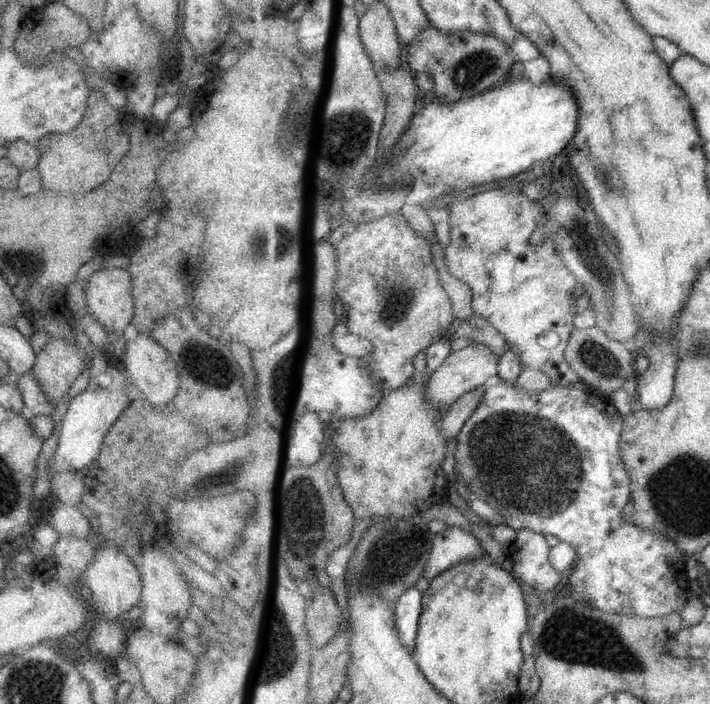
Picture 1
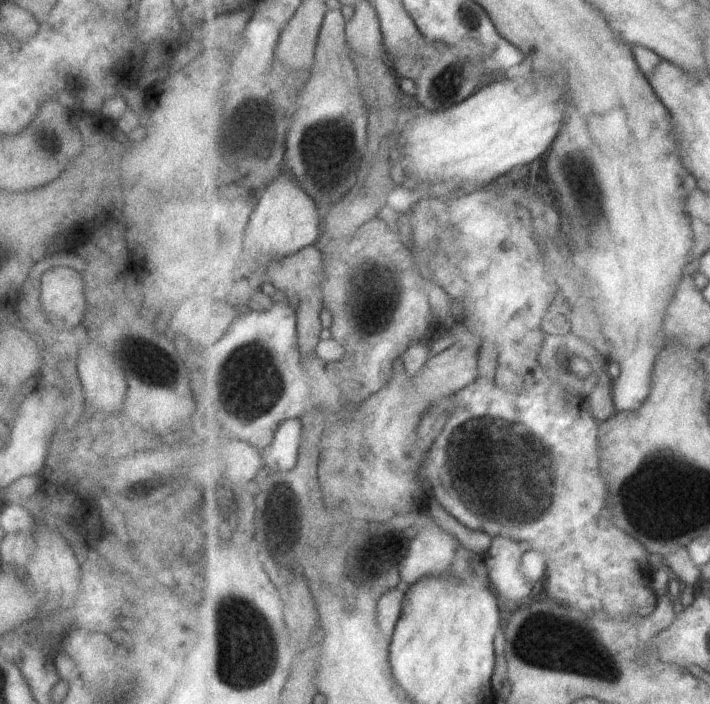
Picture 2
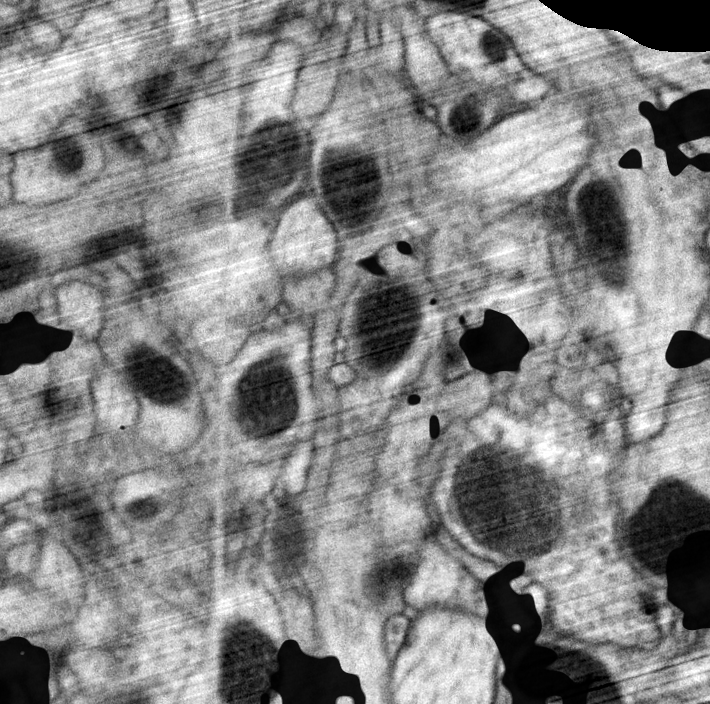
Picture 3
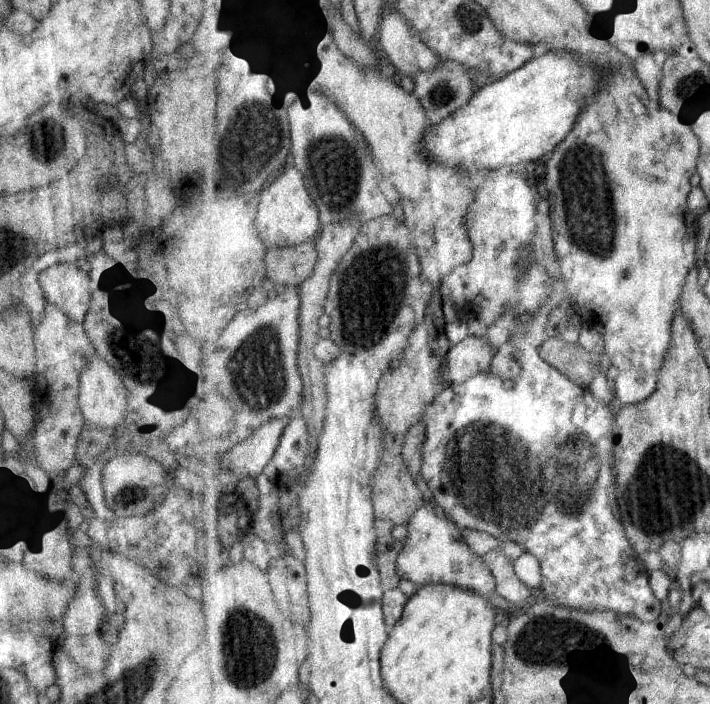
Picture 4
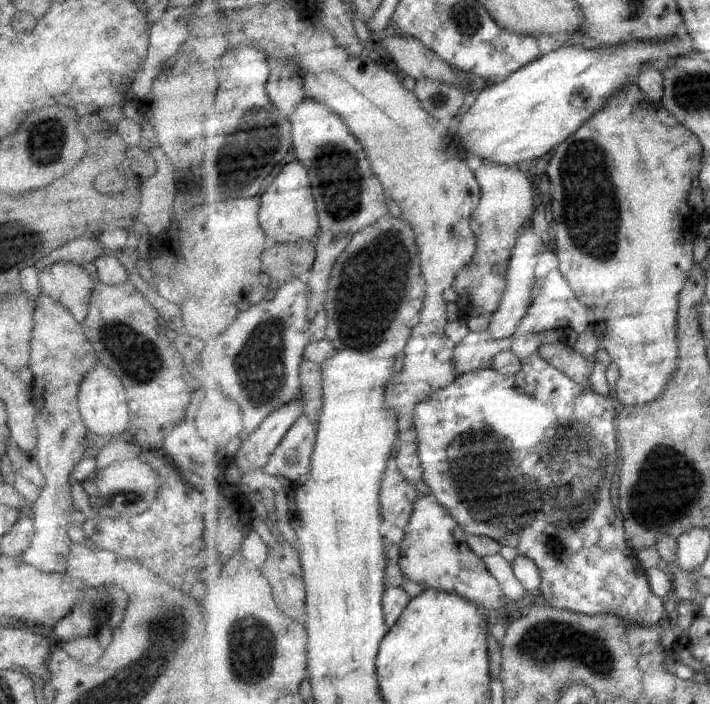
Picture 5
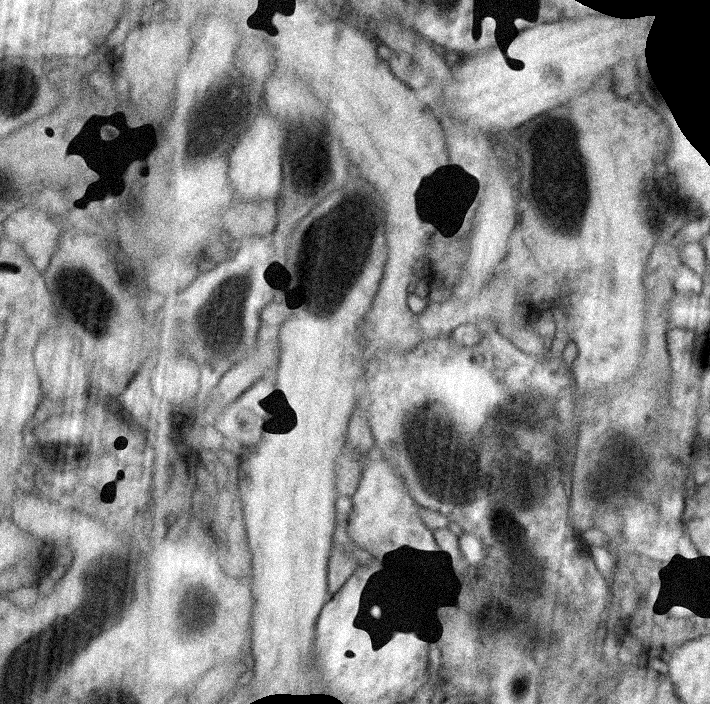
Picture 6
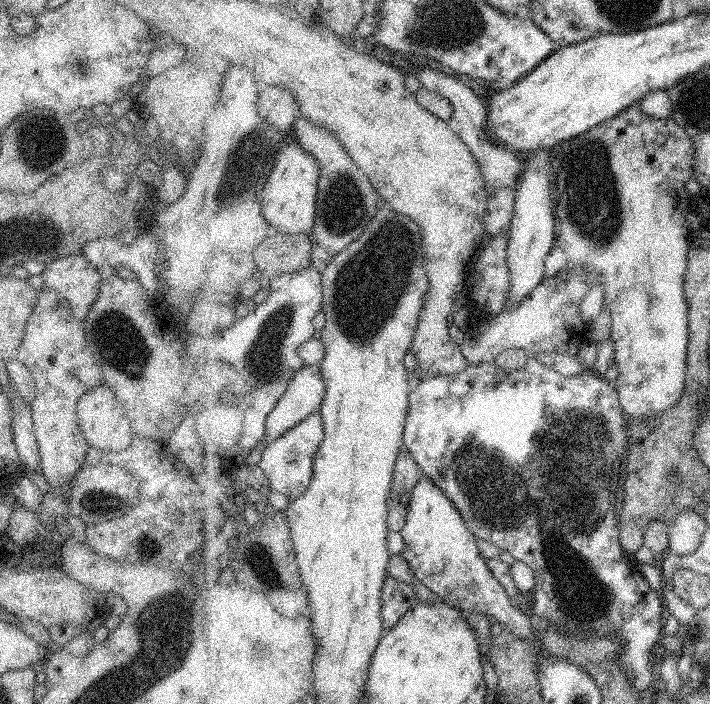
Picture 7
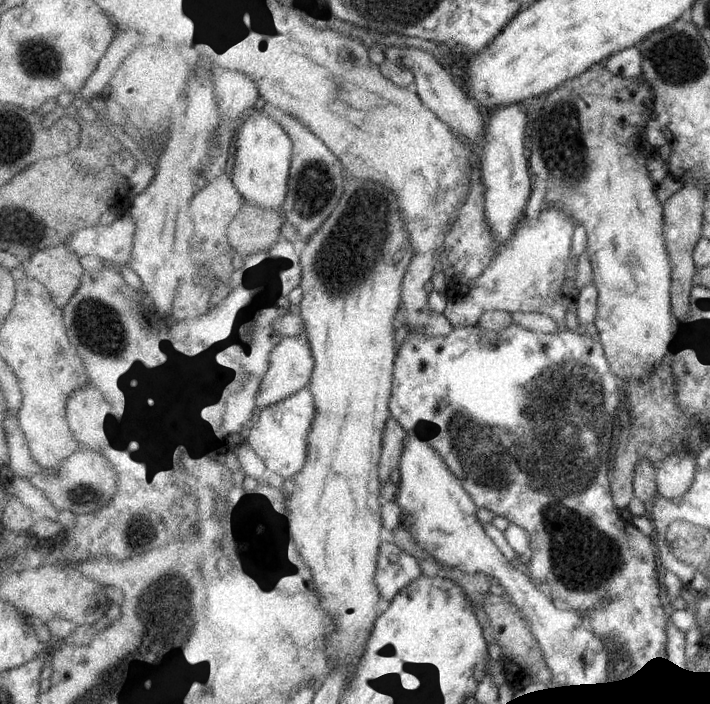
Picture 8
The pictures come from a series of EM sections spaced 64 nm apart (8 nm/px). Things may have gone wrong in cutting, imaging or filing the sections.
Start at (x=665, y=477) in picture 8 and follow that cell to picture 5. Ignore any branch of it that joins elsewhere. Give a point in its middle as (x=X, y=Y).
(x=693, y=547)

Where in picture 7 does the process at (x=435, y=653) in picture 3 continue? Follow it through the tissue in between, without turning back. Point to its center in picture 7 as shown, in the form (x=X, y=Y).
(x=427, y=684)

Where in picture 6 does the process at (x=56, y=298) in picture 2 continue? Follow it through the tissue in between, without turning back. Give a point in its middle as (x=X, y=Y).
(x=34, y=229)

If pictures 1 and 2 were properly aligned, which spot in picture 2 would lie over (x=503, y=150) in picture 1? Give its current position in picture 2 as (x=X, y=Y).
(x=482, y=155)

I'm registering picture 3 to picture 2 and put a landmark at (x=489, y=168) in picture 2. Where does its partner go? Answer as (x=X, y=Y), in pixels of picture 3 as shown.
(x=509, y=198)

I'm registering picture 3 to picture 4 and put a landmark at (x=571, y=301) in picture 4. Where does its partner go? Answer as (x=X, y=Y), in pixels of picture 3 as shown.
(x=586, y=333)

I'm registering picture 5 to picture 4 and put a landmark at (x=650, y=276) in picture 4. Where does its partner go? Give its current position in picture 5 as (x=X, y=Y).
(x=650, y=276)

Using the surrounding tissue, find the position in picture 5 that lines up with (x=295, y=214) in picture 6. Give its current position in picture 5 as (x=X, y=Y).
(x=330, y=250)

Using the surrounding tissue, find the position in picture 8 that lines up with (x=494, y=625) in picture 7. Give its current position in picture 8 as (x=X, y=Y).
(x=494, y=588)

